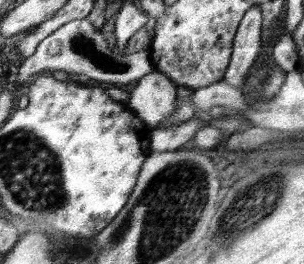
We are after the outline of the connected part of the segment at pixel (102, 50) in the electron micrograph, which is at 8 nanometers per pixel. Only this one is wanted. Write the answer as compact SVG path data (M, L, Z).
M86 18L63 23L52 34L47 35L46 39L42 39L36 46L34 54L23 60L21 65L19 79L23 81L40 71L52 71L67 73L73 78L79 75L88 75L90 82L95 84L102 81L125 85L132 83L132 81L137 82L156 69L150 61L150 50L124 54L122 51L110 49L100 30Z

